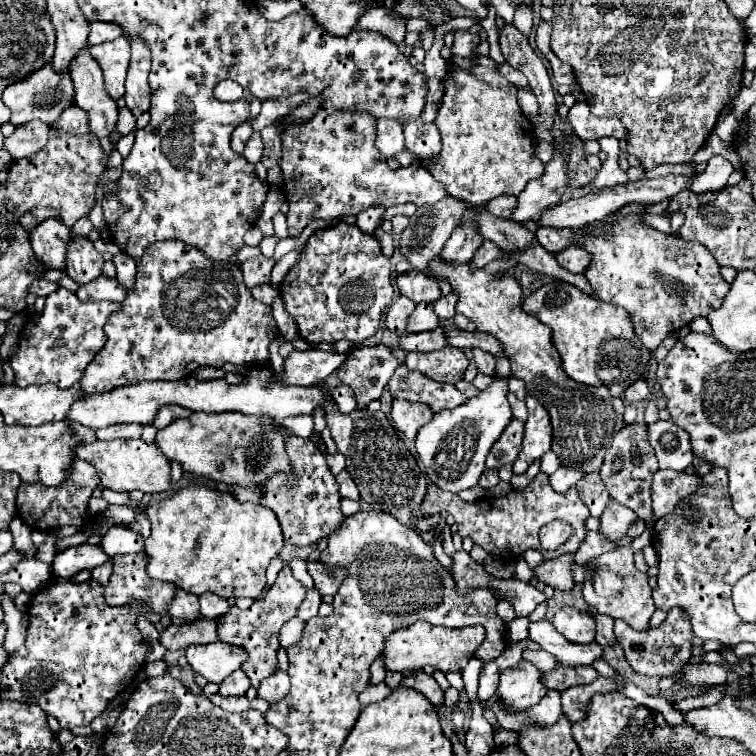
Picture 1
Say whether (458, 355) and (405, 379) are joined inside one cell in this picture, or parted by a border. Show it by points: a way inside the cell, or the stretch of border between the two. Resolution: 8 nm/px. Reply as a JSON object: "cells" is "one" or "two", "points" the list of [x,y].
{"cells":"two","points":[[404,365],[409,370],[421,372],[421,374],[428,376],[431,380],[448,382],[455,385]]}

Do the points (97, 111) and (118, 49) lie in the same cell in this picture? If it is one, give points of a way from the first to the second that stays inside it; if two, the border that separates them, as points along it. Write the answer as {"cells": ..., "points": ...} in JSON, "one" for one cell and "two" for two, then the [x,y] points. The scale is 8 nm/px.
{"cells":"two","points":[[87,50],[88,53],[91,54],[91,56],[99,63],[99,66],[101,67],[101,72],[103,73],[103,80],[107,94],[117,101]]}

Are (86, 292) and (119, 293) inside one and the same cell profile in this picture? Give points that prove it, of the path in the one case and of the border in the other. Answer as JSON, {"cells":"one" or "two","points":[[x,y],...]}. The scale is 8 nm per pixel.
{"cells":"one","points":[[102,293]]}

